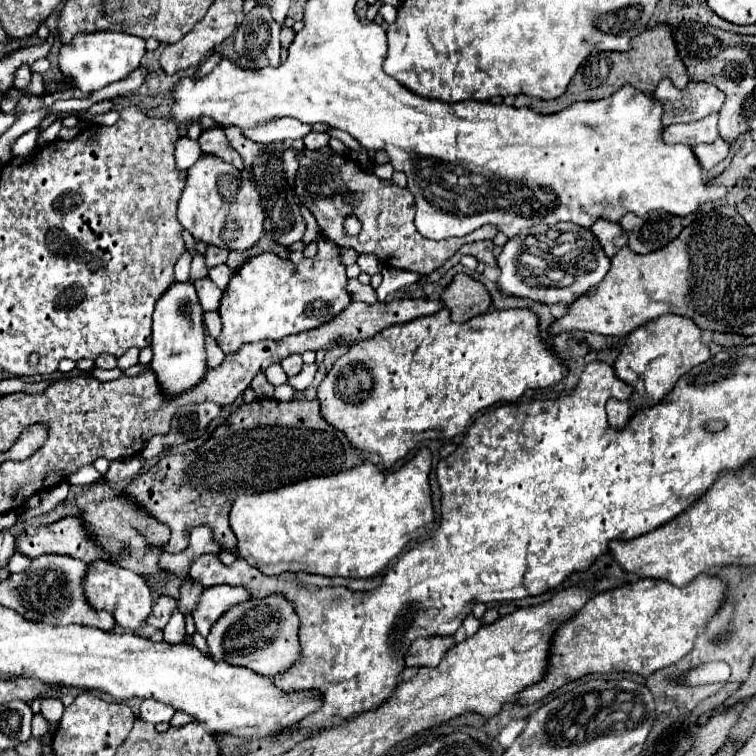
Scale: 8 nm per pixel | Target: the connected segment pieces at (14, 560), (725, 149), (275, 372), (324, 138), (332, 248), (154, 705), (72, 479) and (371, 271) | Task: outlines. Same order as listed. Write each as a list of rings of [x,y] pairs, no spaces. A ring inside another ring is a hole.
[[[15,552],[15,554],[11,556],[9,564],[7,564],[7,570],[9,570],[9,572],[25,572],[29,566],[31,566],[31,560],[29,560],[27,556]]]
[[[717,138],[711,144],[699,144],[693,148],[703,170],[711,170],[715,164],[719,164],[729,154],[729,150],[731,150],[731,144],[725,142],[723,138]]]
[[[271,364],[267,370],[265,370],[265,376],[267,380],[273,384],[273,386],[279,386],[279,384],[285,384],[287,382],[287,374],[283,372],[283,368],[279,364]]]
[[[309,132],[307,136],[305,136],[305,146],[307,148],[311,148],[311,150],[315,150],[315,148],[323,148],[323,146],[327,146],[329,144],[329,134],[321,134],[321,132]]]
[[[319,238],[315,260],[303,258],[299,264],[293,264],[289,258],[265,252],[245,262],[235,272],[221,298],[219,316],[223,330],[217,338],[219,348],[229,354],[245,342],[279,340],[303,330],[319,328],[339,316],[353,302],[345,290],[349,278],[345,274],[345,264],[341,264],[339,252],[341,250],[335,242]]]
[[[143,700],[139,706],[137,718],[149,724],[157,724],[157,722],[169,722],[173,714],[175,710],[171,710],[171,706],[163,706],[161,702],[155,702],[155,700]]]
[[[85,466],[79,472],[75,472],[73,476],[69,476],[69,484],[77,484],[77,486],[93,486],[93,482],[99,482],[101,474],[93,468],[93,466]]]
[[[361,254],[357,260],[357,264],[361,268],[362,272],[365,272],[371,276],[380,273],[378,269],[381,266],[379,260],[372,259],[372,255]]]

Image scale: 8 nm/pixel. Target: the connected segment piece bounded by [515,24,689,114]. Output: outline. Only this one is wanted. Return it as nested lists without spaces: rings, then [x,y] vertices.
[[[657,24],[655,28],[645,30],[643,34],[639,34],[639,38],[631,46],[633,46],[633,50],[629,50],[629,52],[595,52],[595,54],[587,56],[581,62],[577,74],[573,76],[573,80],[567,86],[563,96],[559,96],[555,100],[539,100],[539,98],[519,94],[515,100],[515,106],[529,106],[539,114],[555,114],[555,112],[559,112],[559,110],[563,110],[563,108],[571,106],[573,102],[579,102],[579,100],[607,98],[609,94],[613,94],[617,88],[621,88],[625,84],[637,86],[641,92],[651,94],[657,88],[657,84],[669,76],[677,88],[687,86],[689,74],[687,74],[683,60],[679,58],[675,38],[673,38],[669,24]]]

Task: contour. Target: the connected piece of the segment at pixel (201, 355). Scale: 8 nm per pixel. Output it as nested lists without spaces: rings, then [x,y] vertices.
[[[173,282],[157,300],[153,312],[153,360],[151,370],[157,374],[163,392],[177,396],[191,386],[199,384],[207,364],[205,364],[205,330],[203,330],[203,308],[197,300],[191,282]]]

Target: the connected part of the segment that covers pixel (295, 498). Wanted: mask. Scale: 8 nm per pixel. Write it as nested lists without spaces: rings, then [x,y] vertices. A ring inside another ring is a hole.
[[[421,448],[417,456],[405,462],[397,472],[383,472],[371,462],[353,466],[335,476],[317,476],[279,490],[263,494],[243,494],[235,500],[229,524],[237,536],[239,556],[267,576],[281,572],[307,572],[341,578],[369,578],[393,562],[409,540],[423,538],[431,532],[435,510],[431,504],[431,450]]]

